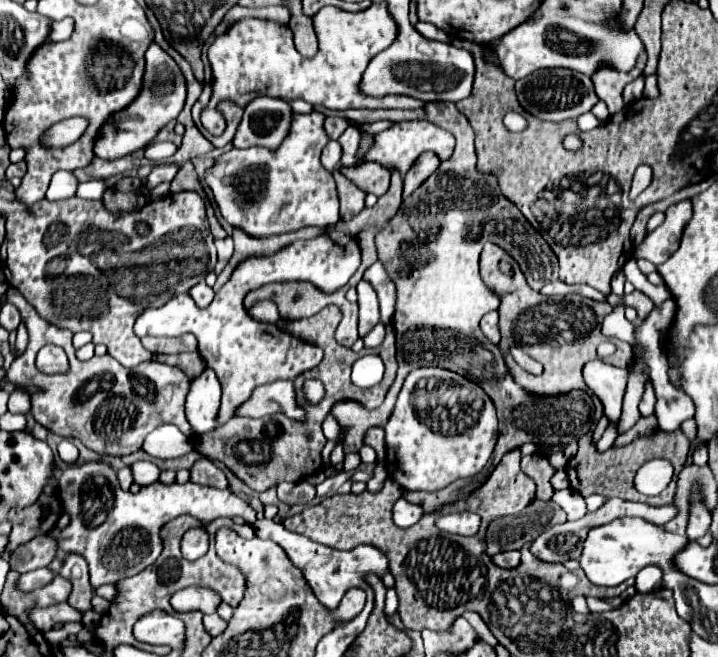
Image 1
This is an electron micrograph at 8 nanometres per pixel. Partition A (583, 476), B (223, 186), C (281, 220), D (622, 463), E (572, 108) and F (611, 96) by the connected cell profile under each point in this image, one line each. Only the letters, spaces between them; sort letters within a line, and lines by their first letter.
A D
B C
E
F

